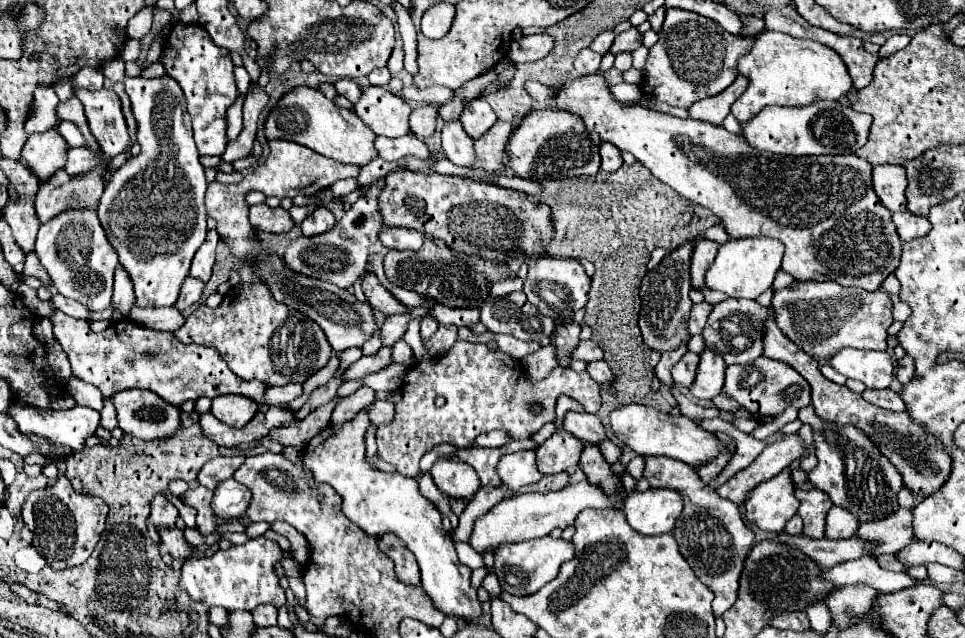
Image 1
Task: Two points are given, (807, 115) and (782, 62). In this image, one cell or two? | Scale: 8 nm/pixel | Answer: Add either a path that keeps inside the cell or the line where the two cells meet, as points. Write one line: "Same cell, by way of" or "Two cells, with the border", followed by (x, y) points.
Two cells, with the border (740, 123), (748, 122), (751, 118), (754, 118), (765, 106), (801, 107), (814, 104), (815, 102), (839, 101)

